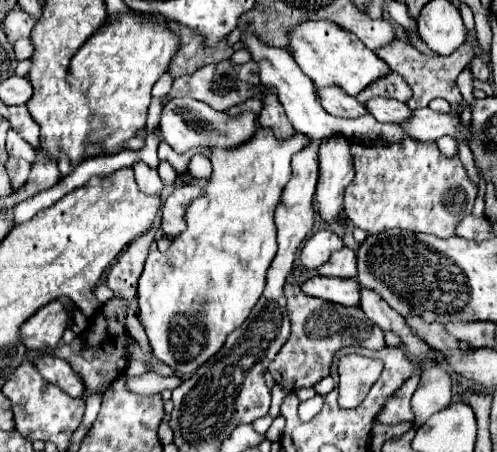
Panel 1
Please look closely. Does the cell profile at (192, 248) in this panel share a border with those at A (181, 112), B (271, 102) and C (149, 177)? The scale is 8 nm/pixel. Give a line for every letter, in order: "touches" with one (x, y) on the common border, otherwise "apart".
A: touches (235, 147)
B: touches (275, 136)
C: apart

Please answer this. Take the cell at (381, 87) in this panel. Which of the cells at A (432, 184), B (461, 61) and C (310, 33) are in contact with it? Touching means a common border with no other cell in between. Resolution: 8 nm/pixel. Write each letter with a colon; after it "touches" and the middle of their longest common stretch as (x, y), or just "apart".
A: apart
B: touches (406, 82)
C: touches (374, 82)

